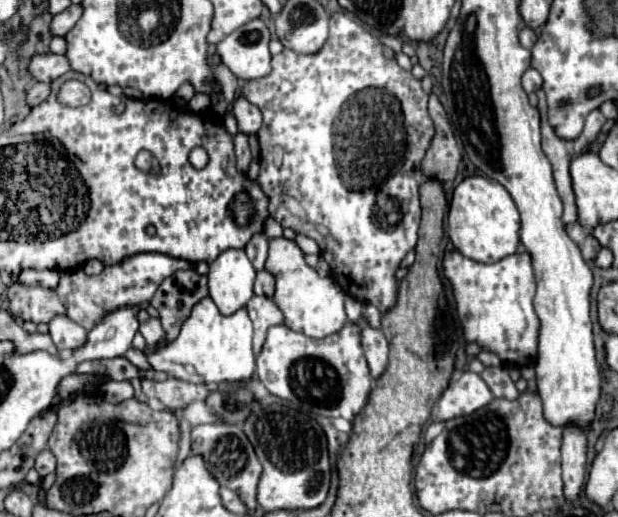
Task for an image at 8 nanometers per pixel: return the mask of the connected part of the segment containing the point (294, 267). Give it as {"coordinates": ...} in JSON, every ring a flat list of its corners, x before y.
{"coordinates":[[285,236,269,240,269,256,265,262,265,270,277,278,273,300,283,312,287,328,303,332,311,338,325,338,345,326,345,292,331,278,319,278,319,274,307,266,305,254,293,240]]}

